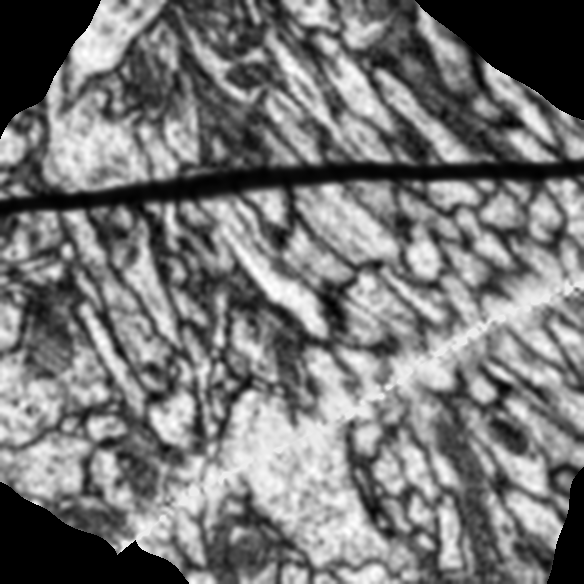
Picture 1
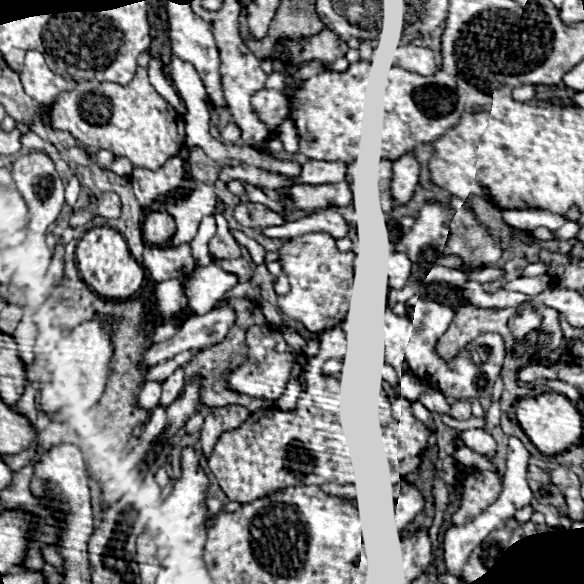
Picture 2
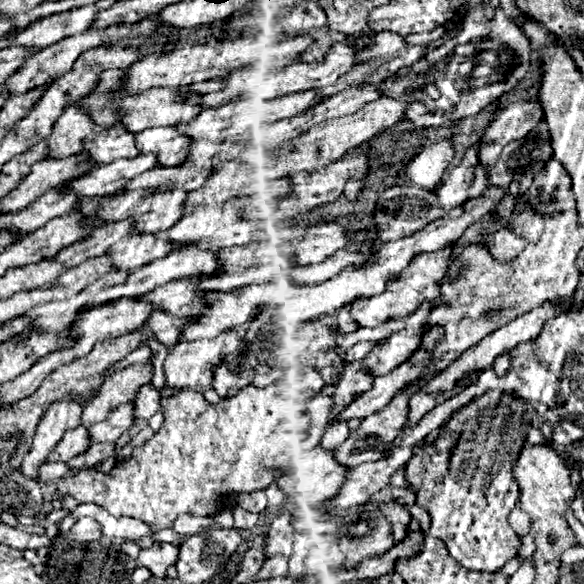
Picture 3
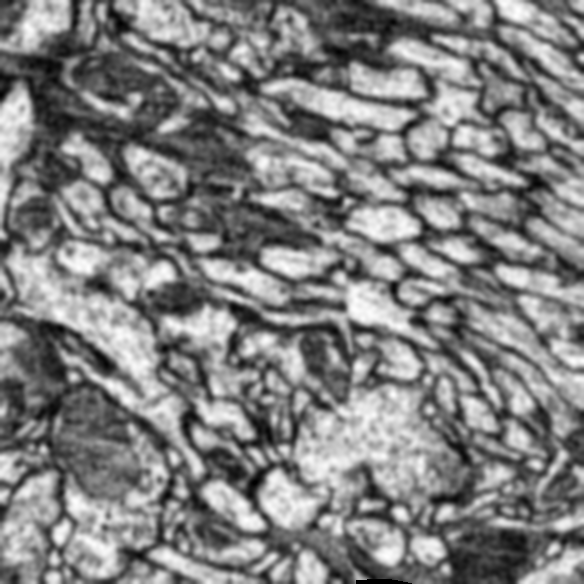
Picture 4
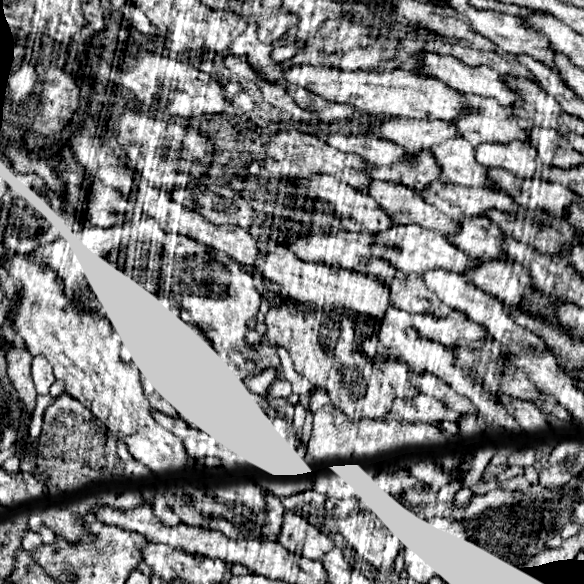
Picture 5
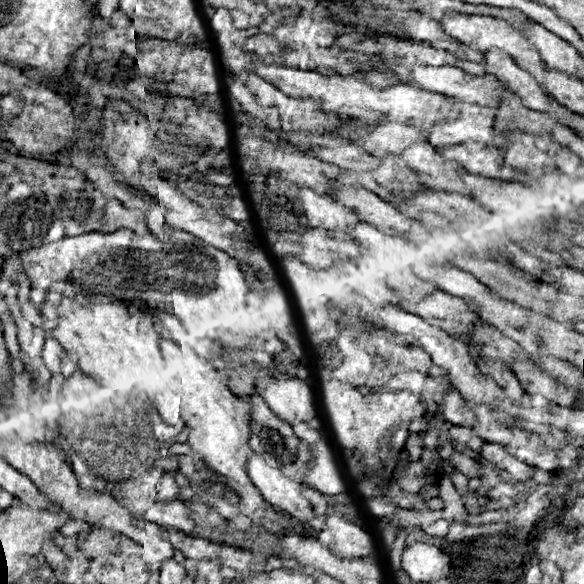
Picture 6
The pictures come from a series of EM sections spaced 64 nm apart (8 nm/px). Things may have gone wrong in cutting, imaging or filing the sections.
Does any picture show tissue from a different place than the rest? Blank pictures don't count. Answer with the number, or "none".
2

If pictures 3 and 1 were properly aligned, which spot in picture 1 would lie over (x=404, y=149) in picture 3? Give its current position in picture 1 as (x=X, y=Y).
(x=252, y=141)

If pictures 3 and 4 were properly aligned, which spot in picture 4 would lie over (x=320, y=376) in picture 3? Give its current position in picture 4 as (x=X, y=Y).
(x=264, y=387)

